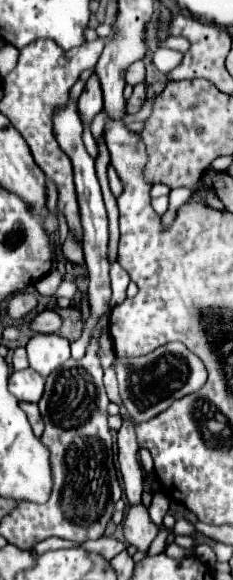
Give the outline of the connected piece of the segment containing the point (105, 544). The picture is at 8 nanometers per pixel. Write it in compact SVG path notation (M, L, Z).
M105 536L94 541L86 541L81 544L81 547L88 552L100 554L108 561L111 561L117 554L127 548L123 542Z

